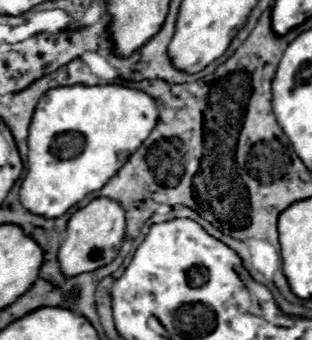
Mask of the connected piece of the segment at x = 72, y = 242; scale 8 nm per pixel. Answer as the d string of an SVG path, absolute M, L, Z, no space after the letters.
M98 197L92 199L86 207L78 209L70 221L68 221L68 231L66 231L66 239L62 241L60 249L58 249L58 263L60 263L60 271L64 277L76 277L80 273L86 271L94 271L98 267L108 265L124 239L124 229L126 229L126 221L124 221L124 209L106 197Z

